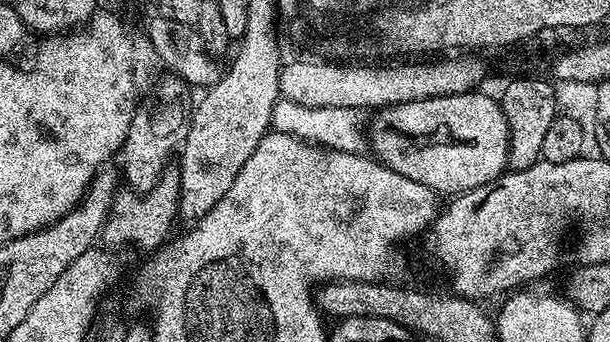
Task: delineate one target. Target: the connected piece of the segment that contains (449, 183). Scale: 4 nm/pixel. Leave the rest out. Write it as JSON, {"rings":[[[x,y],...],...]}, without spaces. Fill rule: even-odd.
{"rings":[[[473,89],[457,95],[439,95],[429,99],[415,99],[377,110],[372,124],[367,124],[366,139],[384,166],[410,177],[435,191],[437,196],[455,197],[478,185],[491,185],[505,174],[508,161],[508,122],[495,98]]]}

